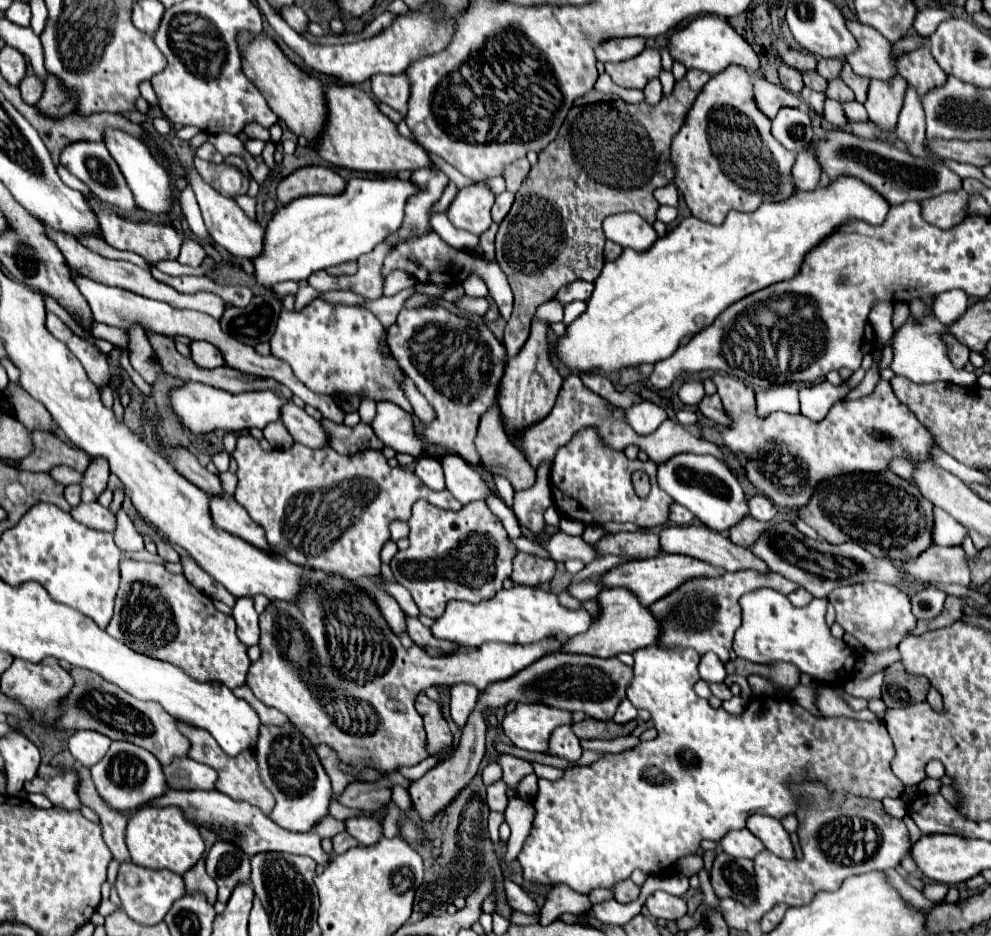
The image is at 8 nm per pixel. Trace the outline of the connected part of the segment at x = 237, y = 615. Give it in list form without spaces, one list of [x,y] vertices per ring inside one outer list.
[[[238,598],[232,616],[238,624],[238,638],[246,644],[246,646],[254,646],[258,644],[258,612],[254,610],[254,604],[250,598]]]

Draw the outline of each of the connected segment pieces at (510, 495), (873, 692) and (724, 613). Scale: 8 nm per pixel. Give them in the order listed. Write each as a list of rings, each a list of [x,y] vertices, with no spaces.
[[[496,476],[494,482],[496,482],[496,494],[504,500],[504,504],[508,508],[512,508],[512,504],[514,504],[514,490],[512,490],[510,482],[506,478],[502,478],[502,476]]]
[[[880,670],[867,679],[854,677],[844,684],[846,693],[866,700],[881,698],[881,690],[884,683],[884,670]]]
[[[740,570],[734,574],[726,572],[724,576],[716,576],[716,578],[698,576],[698,578],[686,580],[682,586],[678,586],[664,598],[656,600],[648,608],[652,612],[652,616],[656,616],[656,620],[660,622],[658,644],[666,646],[666,648],[672,648],[672,646],[694,648],[698,654],[714,652],[722,662],[726,662],[730,648],[732,648],[734,632],[740,628],[740,616],[742,616],[742,608],[738,602],[740,596],[746,592],[752,592],[754,588],[768,586],[768,584],[770,584],[770,588],[774,588],[782,594],[788,594],[798,588],[798,584],[792,584],[790,580],[786,580],[780,574],[770,572],[768,576],[764,576],[754,570]]]

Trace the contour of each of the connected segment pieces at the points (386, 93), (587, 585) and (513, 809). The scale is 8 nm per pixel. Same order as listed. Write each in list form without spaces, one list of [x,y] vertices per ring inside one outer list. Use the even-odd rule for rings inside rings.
[[[376,74],[372,76],[370,82],[372,82],[372,92],[378,102],[386,102],[400,114],[406,114],[406,102],[410,96],[410,88],[408,88],[408,80],[404,74],[398,74],[398,76]]]
[[[572,582],[566,590],[568,590],[568,594],[570,594],[570,596],[574,596],[576,600],[584,602],[584,600],[594,598],[602,588],[600,588],[600,586],[594,586],[594,582],[578,582],[578,584],[574,584],[574,582]]]
[[[510,798],[508,802],[508,808],[504,812],[506,816],[506,822],[508,826],[512,828],[512,834],[510,834],[510,840],[508,840],[508,854],[506,854],[506,864],[514,862],[524,840],[528,838],[530,834],[530,828],[532,828],[532,820],[534,820],[534,806],[522,798]]]

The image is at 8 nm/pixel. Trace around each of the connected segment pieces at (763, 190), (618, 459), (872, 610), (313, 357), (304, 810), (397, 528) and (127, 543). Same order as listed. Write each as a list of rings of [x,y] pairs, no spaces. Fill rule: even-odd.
[[[738,64],[728,66],[706,82],[670,148],[670,160],[676,170],[676,188],[680,188],[692,216],[710,224],[722,224],[730,210],[752,212],[764,202],[788,200],[796,192],[792,182],[794,158],[796,156],[792,152],[770,136],[770,120],[756,108],[752,100],[750,76]]]
[[[588,426],[578,430],[572,440],[562,446],[556,456],[550,470],[548,484],[552,488],[554,506],[560,512],[560,516],[578,520],[586,526],[606,524],[606,522],[634,522],[642,528],[654,528],[666,524],[670,516],[672,498],[664,494],[664,490],[656,482],[658,466],[652,460],[638,460],[638,470],[644,470],[650,476],[652,490],[648,498],[638,498],[632,486],[632,466],[628,456],[622,450],[614,450],[604,442],[598,428]]]
[[[852,584],[832,590],[828,596],[836,610],[836,622],[844,632],[852,634],[864,650],[878,654],[888,648],[896,648],[916,628],[918,618],[912,614],[912,602],[906,592],[888,584]]]
[[[322,298],[312,300],[302,310],[286,310],[280,314],[276,332],[270,338],[270,354],[290,364],[294,376],[304,382],[312,392],[316,394],[350,394],[360,396],[360,400],[390,400],[404,408],[406,412],[412,412],[412,406],[402,390],[404,370],[400,368],[398,360],[392,354],[384,354],[384,348],[388,348],[388,332],[380,324],[380,320],[364,306],[348,306],[348,304],[330,304]]]
[[[292,722],[282,726],[260,726],[256,760],[260,778],[276,800],[270,818],[284,830],[310,832],[318,820],[328,814],[328,804],[334,796],[330,778],[316,754],[316,746]]]
[[[396,520],[390,524],[389,529],[391,533],[391,539],[394,542],[397,542],[398,540],[402,538],[408,537],[409,526],[407,522]]]
[[[120,508],[116,512],[118,518],[118,528],[114,532],[114,540],[122,550],[144,550],[144,542],[142,536],[134,530],[132,520],[128,518],[128,514]]]

